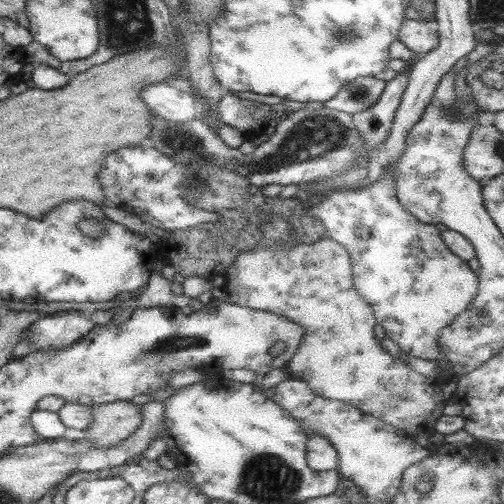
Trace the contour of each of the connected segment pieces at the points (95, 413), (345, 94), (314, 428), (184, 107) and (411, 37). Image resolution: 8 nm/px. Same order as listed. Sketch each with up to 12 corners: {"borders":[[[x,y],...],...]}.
{"borders":[[[129,401],[92,407],[83,441],[105,449],[141,422]],[[359,76],[323,102],[348,115],[377,102],[384,81]],[[287,378],[273,402],[338,453],[337,474],[391,499],[431,454],[405,431]],[[167,82],[139,92],[149,113],[171,122],[198,116],[189,91]],[[405,19],[397,40],[424,55],[437,46],[426,21]]]}

